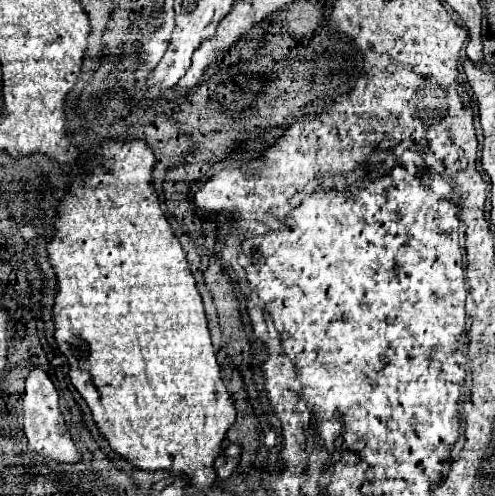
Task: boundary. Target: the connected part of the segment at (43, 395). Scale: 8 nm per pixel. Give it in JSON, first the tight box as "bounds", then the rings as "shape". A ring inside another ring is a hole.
{"bounds":[24,366,82,464],"shape":[[[34,366],[26,378],[26,396],[24,396],[24,434],[28,438],[28,444],[34,452],[52,458],[56,462],[66,464],[78,464],[82,462],[82,452],[74,446],[74,440],[65,425],[60,406],[58,406],[58,390],[48,378],[48,374]]]}

